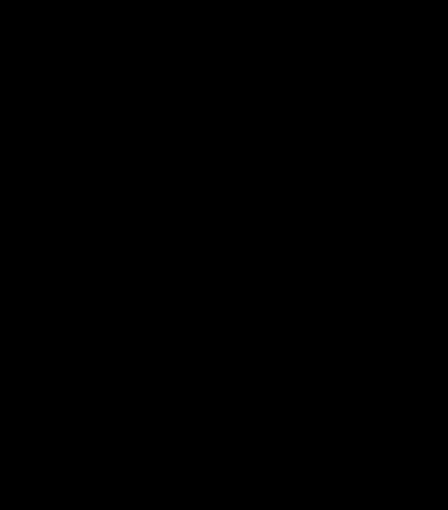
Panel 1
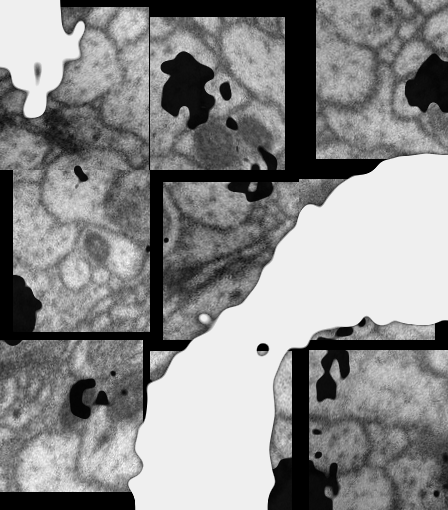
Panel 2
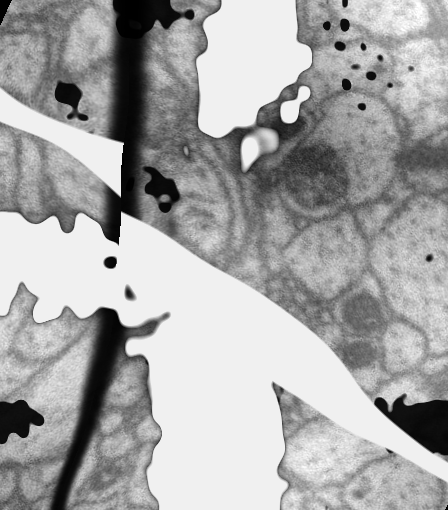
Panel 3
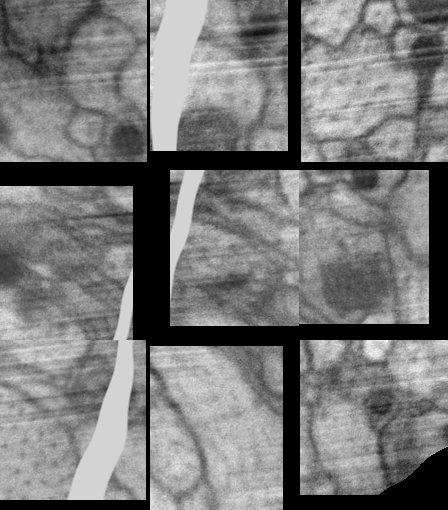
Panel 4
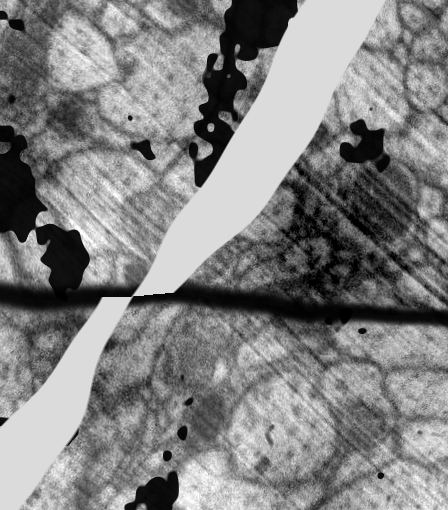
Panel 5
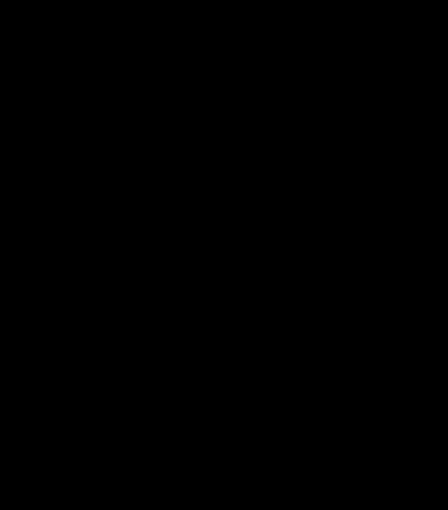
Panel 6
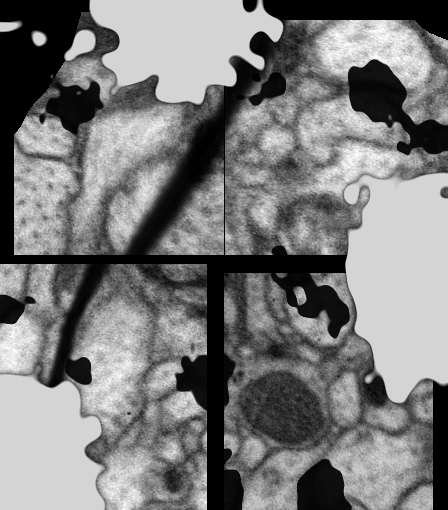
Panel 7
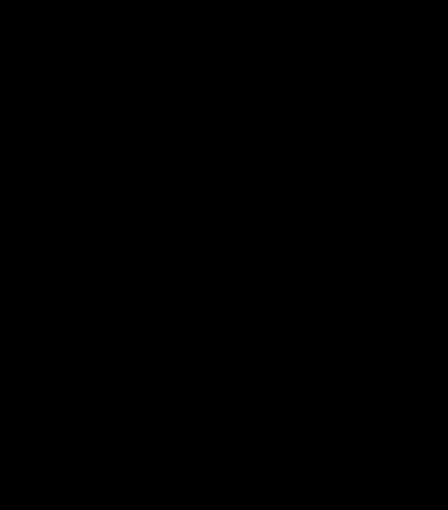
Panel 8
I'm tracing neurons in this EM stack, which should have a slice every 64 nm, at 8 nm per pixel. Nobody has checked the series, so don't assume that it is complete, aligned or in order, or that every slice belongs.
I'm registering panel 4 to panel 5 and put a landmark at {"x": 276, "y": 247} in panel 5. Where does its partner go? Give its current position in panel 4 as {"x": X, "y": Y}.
{"x": 287, "y": 213}

